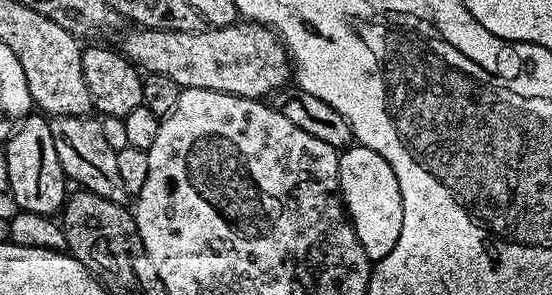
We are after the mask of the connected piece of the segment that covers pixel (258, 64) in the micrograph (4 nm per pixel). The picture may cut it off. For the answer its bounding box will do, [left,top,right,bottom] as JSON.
[120,20,292,99]

